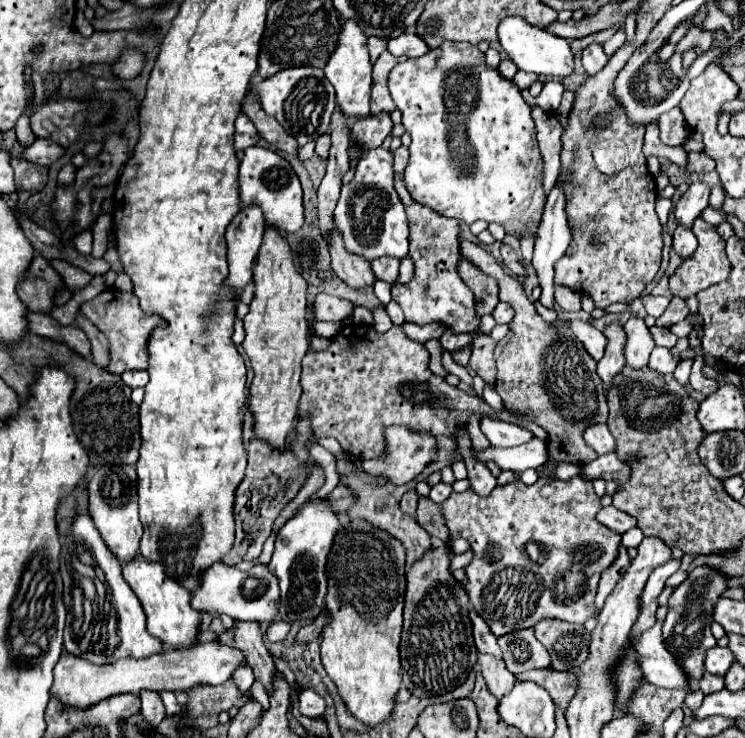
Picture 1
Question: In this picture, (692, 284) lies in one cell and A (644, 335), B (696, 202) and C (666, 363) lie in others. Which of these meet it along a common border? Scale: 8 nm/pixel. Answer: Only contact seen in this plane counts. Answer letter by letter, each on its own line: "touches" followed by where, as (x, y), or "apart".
A: apart
B: touches (694, 221)
C: apart

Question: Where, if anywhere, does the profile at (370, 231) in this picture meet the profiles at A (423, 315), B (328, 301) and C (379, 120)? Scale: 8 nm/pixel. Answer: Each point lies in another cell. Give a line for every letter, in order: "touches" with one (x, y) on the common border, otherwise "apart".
A: touches (404, 211)
B: apart
C: touches (372, 148)

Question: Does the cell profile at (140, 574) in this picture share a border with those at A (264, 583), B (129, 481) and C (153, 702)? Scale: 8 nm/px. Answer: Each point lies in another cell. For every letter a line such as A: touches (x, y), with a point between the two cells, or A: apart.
A: touches (192, 606)
B: touches (131, 560)
C: apart

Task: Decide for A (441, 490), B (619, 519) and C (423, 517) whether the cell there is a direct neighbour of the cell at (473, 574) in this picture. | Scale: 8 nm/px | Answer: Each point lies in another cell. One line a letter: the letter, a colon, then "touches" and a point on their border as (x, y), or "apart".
A: touches (447, 497)
B: touches (606, 525)
C: touches (445, 521)

